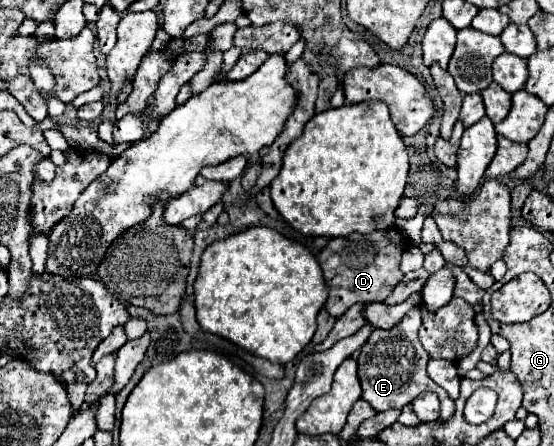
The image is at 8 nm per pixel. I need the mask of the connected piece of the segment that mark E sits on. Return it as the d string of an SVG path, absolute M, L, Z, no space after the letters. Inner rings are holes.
M414 306L394 328L382 330L376 328L366 344L360 348L358 356L358 378L362 384L362 398L376 410L384 412L390 408L402 408L418 396L418 392L430 390L436 392L440 398L441 411L438 420L446 420L454 412L454 400L442 392L442 388L426 374L428 352L422 348L418 340L418 328L422 324L420 308Z

